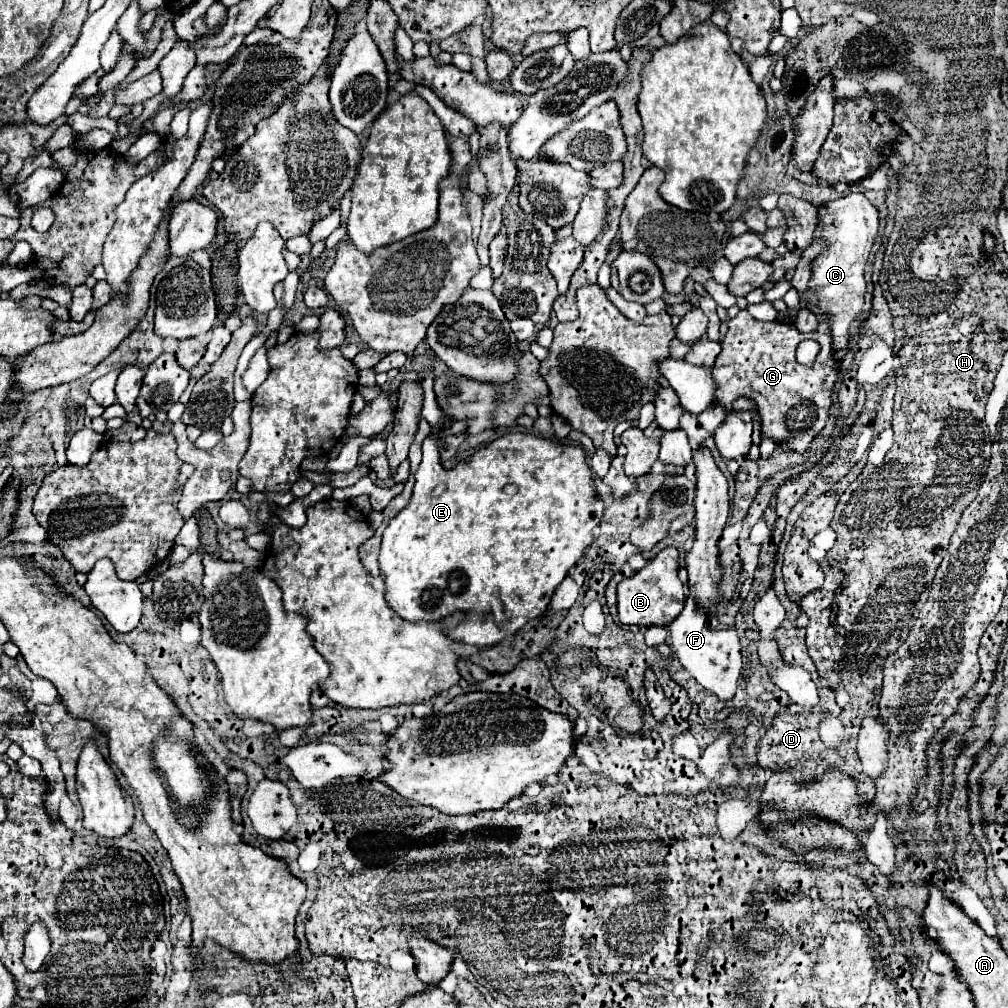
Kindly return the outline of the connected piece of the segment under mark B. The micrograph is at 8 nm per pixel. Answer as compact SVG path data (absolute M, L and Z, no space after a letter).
M662 549L644 569L618 583L618 617L622 625L668 627L684 609L684 585L678 579L678 551Z

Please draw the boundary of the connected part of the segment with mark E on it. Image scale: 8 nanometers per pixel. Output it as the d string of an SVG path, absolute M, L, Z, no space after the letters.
M508 433L476 451L470 461L445 469L438 455L438 441L438 437L424 439L412 499L382 535L384 597L406 621L440 621L462 611L464 619L454 629L454 641L478 643L478 647L496 645L530 619L544 615L568 569L594 541L592 531L604 515L604 501L598 499L592 469L578 445L558 445L532 433Z

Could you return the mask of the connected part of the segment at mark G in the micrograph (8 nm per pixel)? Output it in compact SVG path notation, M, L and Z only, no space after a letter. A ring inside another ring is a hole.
M740 311L728 321L722 351L712 367L712 373L718 383L714 403L730 411L734 399L750 397L756 401L762 415L764 435L772 437L776 443L788 441L792 449L804 451L828 421L832 387L838 381L838 363L832 359L832 339L828 333L804 335L794 327L794 323L762 323L748 311ZM804 339L816 339L820 343L820 353L814 365L808 367L796 361L796 347Z

